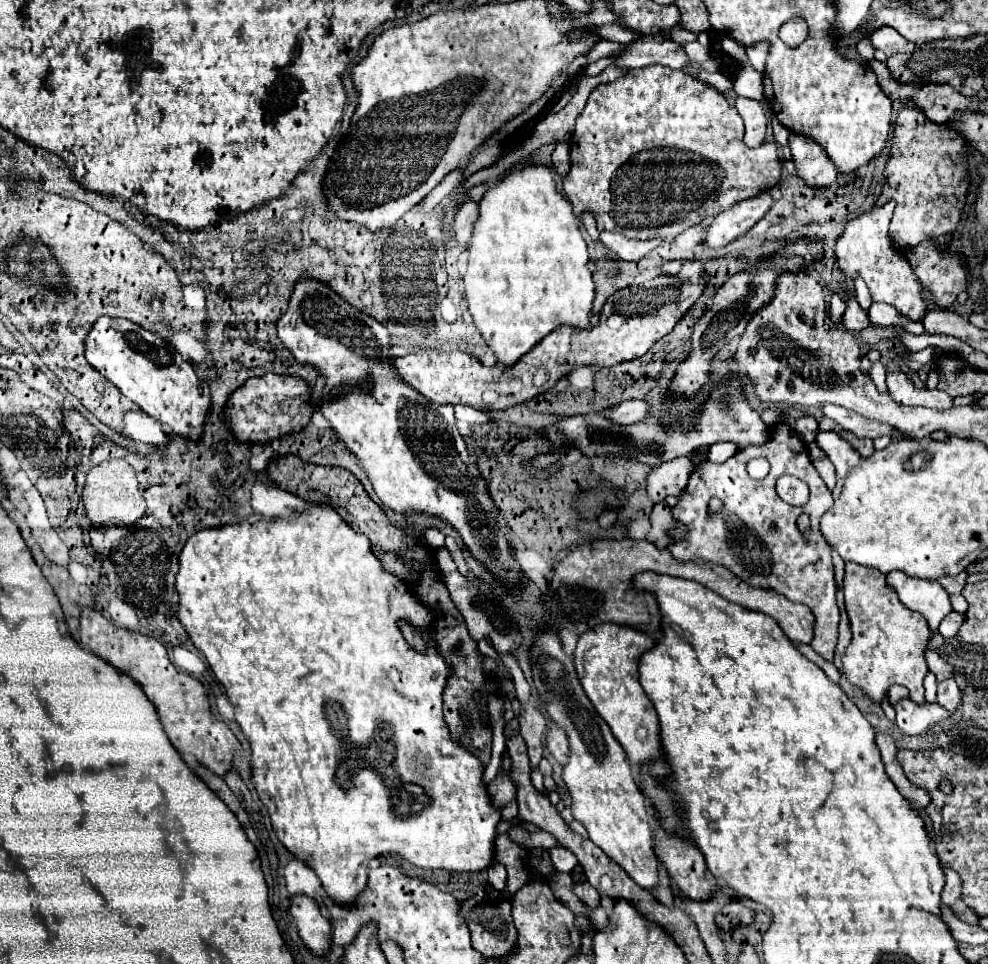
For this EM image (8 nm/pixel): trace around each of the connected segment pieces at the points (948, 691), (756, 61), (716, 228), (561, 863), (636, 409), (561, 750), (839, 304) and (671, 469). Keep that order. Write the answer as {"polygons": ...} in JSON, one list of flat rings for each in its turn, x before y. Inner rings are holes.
{"polygons":[[[949,679,939,681,937,703,941,707,945,707,947,711,951,711,951,713,959,707,959,703,961,703,961,691,957,689,957,683,955,681,949,681]],[[751,45,745,49,749,59,751,59,751,65,761,71,765,67,765,45]],[[763,193,763,195,751,197,749,201,741,201,725,209,707,227,707,235,703,243,717,249,735,241,739,235,747,233,759,219,763,219,771,203,773,203,773,197,769,193]],[[560,846,560,851,555,851,555,869,569,873,577,865,577,857,568,849],[559,853,559,855,557,855]],[[623,401,613,409,611,419,615,423,621,423,621,425,631,425,635,421,645,419,647,413,649,413,649,403,647,401]],[[559,727,549,729,547,749,561,765,565,765,565,761,569,761,569,743,567,743,567,737,565,737,563,729,559,729]],[[833,295,831,301,829,301,829,319,833,323,833,329,837,329,841,325,841,319,843,319,843,313,845,313,845,303,839,299,839,295]],[[677,457,669,463,661,463,647,477,647,495,653,503,661,503,667,495,681,493,681,487,687,485,691,473,691,459]]]}

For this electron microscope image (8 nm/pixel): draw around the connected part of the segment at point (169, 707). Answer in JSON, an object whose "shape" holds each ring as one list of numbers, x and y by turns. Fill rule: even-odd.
{"shape":[[97,607,81,609,79,633,83,647,89,647,95,655,129,673,137,683,143,685,147,697,155,701,159,719,179,753,191,755,197,763,213,771,217,777,225,777,233,769,233,753,241,751,241,743,237,741,233,731,211,713,205,687,195,677,171,663,167,647,163,643,155,641,151,635,115,627,101,615]]}

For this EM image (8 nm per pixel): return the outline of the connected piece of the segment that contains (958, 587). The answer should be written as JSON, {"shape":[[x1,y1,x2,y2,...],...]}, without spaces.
{"shape":[[961,573,957,577,943,577,941,579,941,585,945,587,945,591,949,595,955,595,955,593,961,593,963,587,965,587,965,579,967,579,967,573]]}

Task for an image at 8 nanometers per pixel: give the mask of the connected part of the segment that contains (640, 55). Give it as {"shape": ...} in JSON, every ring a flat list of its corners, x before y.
{"shape":[[661,33,633,41,623,49,623,53,615,55,615,63,629,69,641,69,647,65,665,65,669,69,681,69,687,61,689,59,683,51,683,45,673,43]]}

